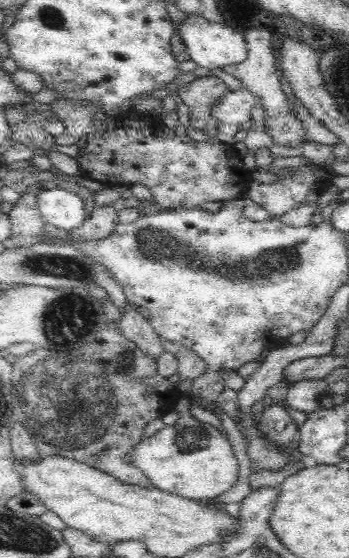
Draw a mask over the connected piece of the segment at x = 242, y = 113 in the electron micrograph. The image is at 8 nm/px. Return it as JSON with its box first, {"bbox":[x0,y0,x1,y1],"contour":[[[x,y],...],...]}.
{"bbox":[214,87,264,126],"contour":[[[240,87],[237,91],[231,91],[224,96],[224,99],[215,107],[214,116],[217,116],[223,123],[237,123],[238,126],[253,121],[253,109],[264,105],[264,98],[261,95],[252,93],[249,89]]]}

